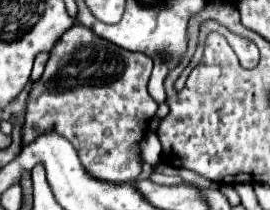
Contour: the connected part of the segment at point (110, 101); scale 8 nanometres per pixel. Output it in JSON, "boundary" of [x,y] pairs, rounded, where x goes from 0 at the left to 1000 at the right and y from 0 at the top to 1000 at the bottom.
{"boundary":[[[270,119],[226,167],[219,205],[196,214],[167,348],[152,357],[144,386],[115,405],[100,462],[93,595],[78,614],[78,690],[93,700],[122,681],[152,633],[204,624],[248,671],[263,671],[263,690],[293,738],[300,786],[337,843],[426,881],[507,862],[530,805],[515,671],[544,643],[552,576],[574,557],[589,510],[544,433],[559,329],[567,300],[530,252],[456,243],[448,224],[426,224],[404,195],[352,167],[330,129]]]}

